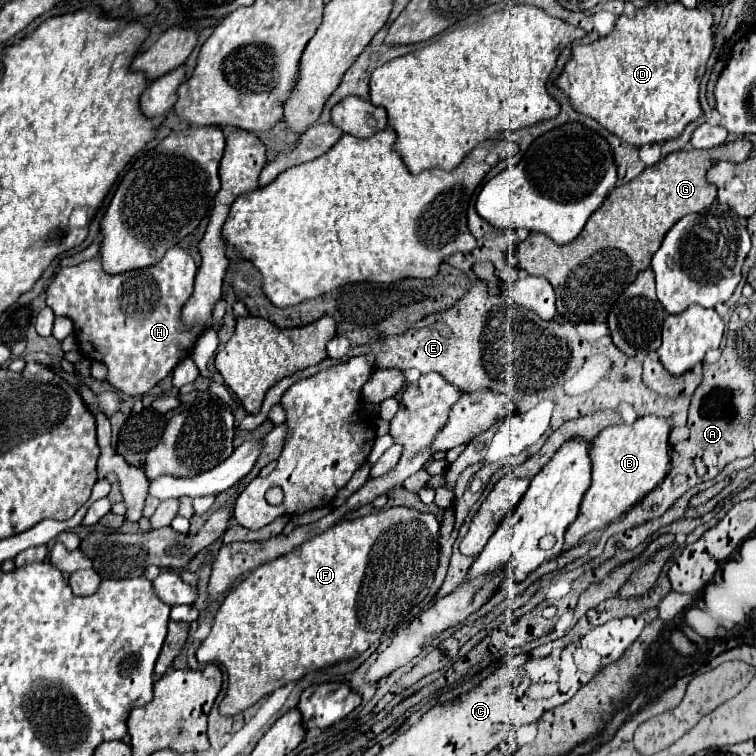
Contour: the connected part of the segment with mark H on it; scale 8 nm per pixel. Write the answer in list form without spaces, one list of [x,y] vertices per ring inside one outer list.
[[[178,244],[168,248],[164,258],[148,268],[122,272],[122,274],[106,274],[102,268],[100,256],[86,260],[78,266],[62,268],[58,276],[46,290],[46,304],[54,310],[56,316],[68,316],[74,322],[74,336],[78,340],[80,352],[90,360],[104,362],[108,366],[108,382],[122,394],[134,396],[144,394],[154,388],[168,372],[192,354],[194,342],[198,338],[200,328],[194,326],[186,330],[180,322],[180,310],[184,302],[190,298],[196,276],[196,262],[188,252],[184,252]]]

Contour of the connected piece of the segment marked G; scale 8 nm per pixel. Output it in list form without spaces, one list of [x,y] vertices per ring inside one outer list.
[[[746,138],[710,150],[672,152],[654,166],[648,166],[632,182],[614,188],[572,244],[560,246],[544,234],[532,232],[526,242],[512,248],[518,268],[552,282],[558,314],[564,320],[606,322],[616,298],[636,280],[638,272],[650,266],[650,258],[662,244],[664,234],[686,214],[700,212],[716,200],[718,188],[706,182],[708,168],[720,160],[742,162],[750,152],[752,142]]]

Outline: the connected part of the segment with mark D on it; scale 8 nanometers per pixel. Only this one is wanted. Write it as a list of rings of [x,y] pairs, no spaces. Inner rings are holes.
[[[658,2],[636,10],[634,14],[622,14],[608,36],[586,46],[574,46],[572,60],[564,66],[556,86],[570,98],[570,104],[578,114],[594,118],[608,132],[622,138],[622,142],[630,142],[630,146],[638,148],[644,144],[662,144],[678,138],[690,122],[702,116],[698,92],[712,48],[714,34],[710,10],[690,10],[680,2]]]

